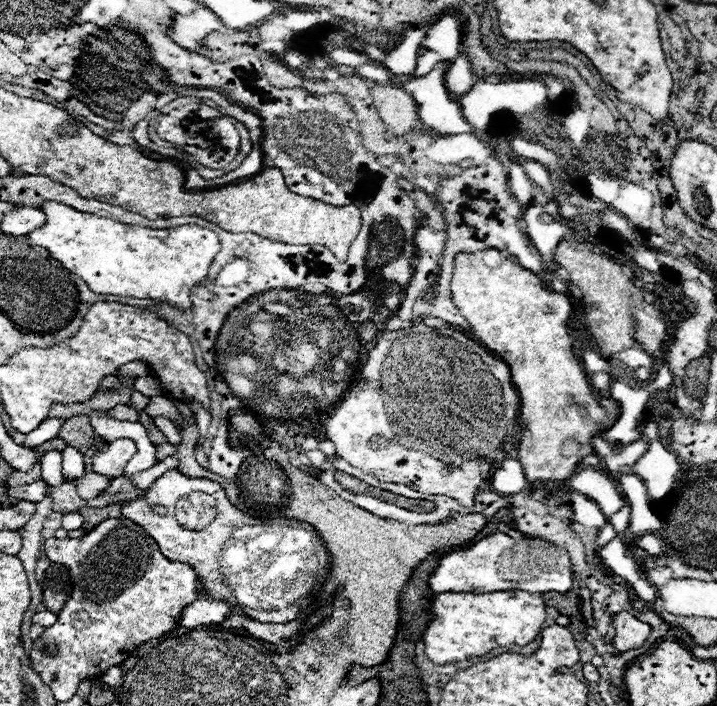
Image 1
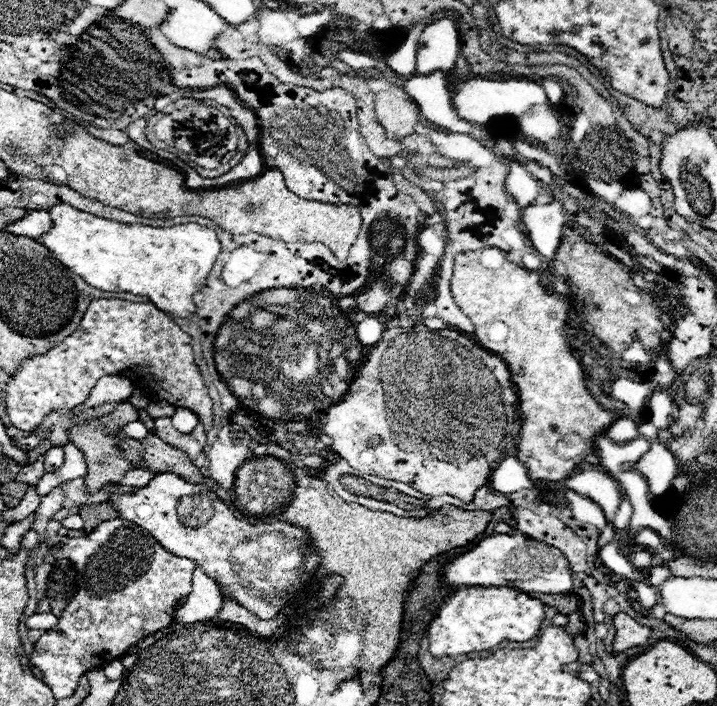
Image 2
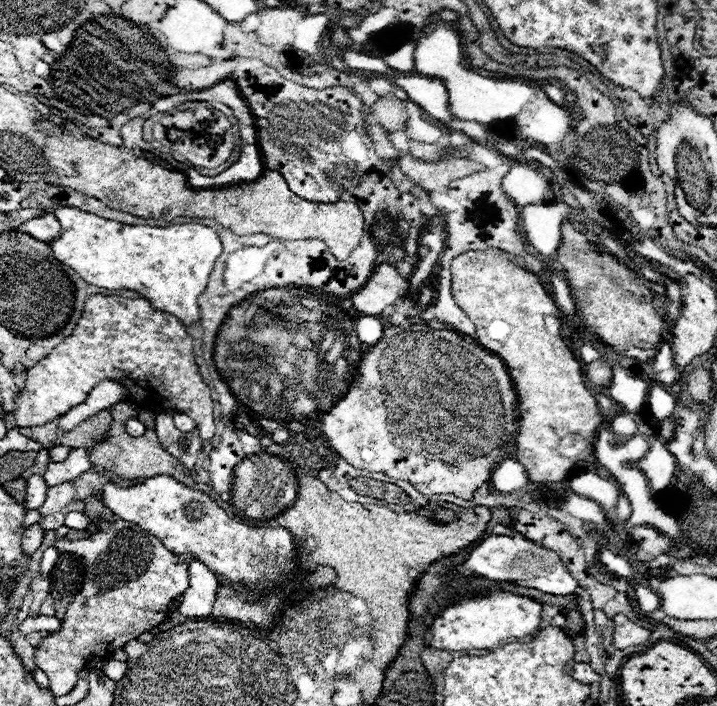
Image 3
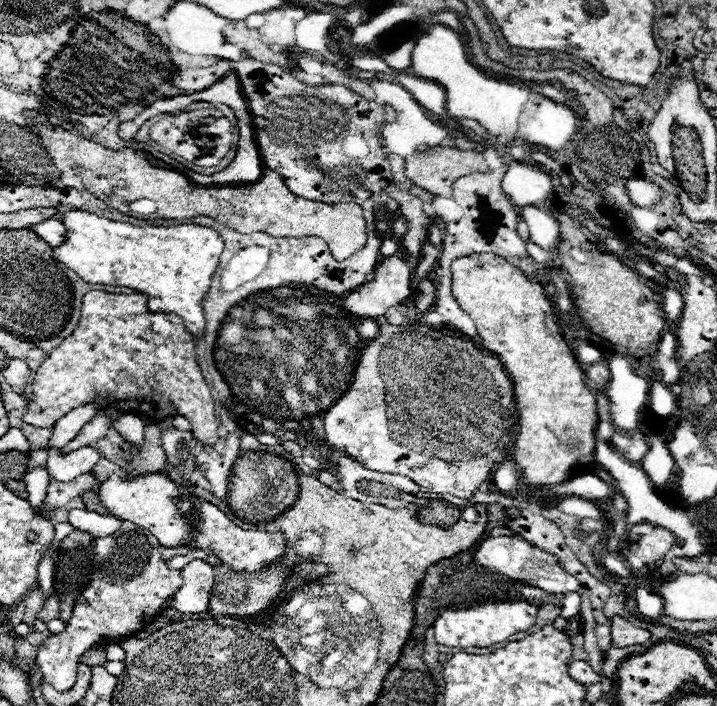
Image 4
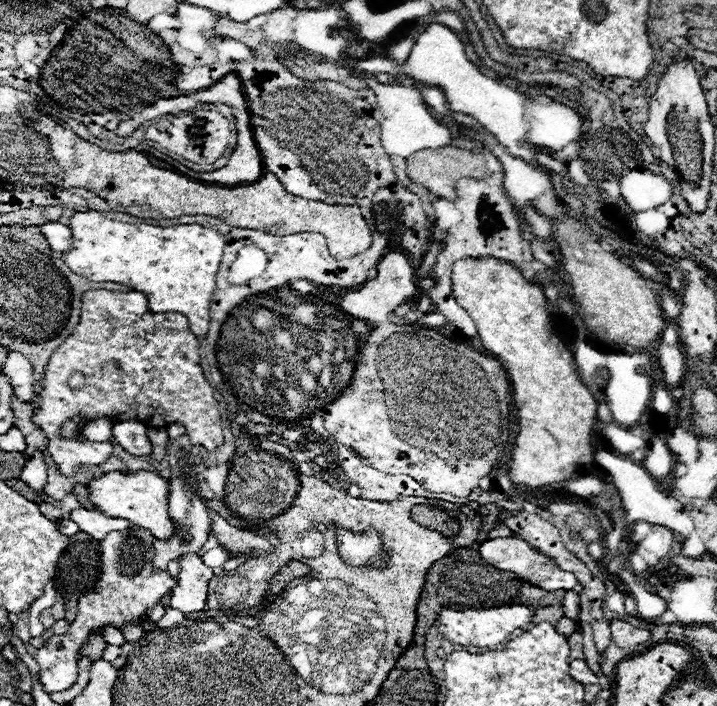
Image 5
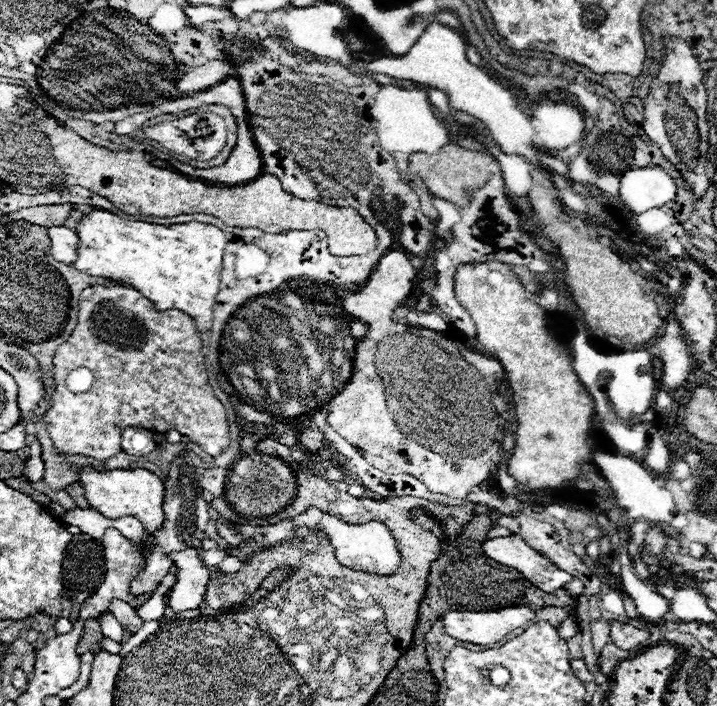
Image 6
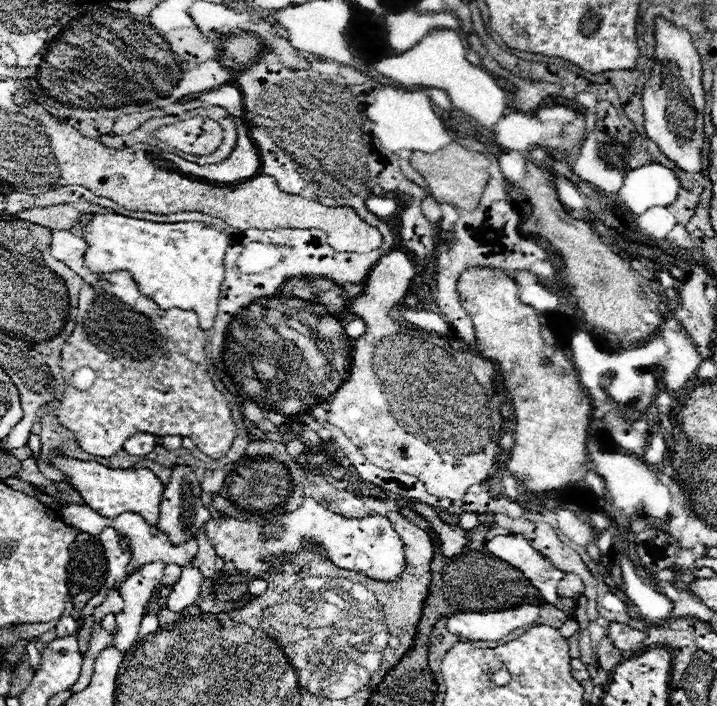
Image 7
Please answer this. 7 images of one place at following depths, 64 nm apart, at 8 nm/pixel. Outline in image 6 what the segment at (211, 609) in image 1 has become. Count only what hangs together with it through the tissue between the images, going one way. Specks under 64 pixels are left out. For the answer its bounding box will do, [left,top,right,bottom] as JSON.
[170,548,210,612]

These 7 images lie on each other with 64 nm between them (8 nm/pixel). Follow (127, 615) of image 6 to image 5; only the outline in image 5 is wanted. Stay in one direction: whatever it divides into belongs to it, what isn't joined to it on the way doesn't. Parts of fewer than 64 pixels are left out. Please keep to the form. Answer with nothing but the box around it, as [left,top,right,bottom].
[122,622,143,641]

